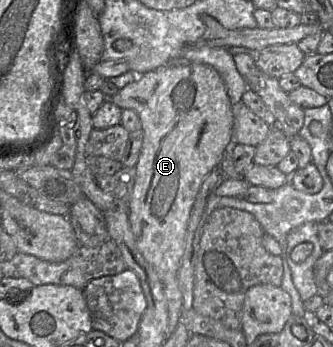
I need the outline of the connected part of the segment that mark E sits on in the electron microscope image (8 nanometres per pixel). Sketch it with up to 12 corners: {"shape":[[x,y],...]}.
{"shape":[[162,66],[105,97],[144,138],[138,250],[178,279],[199,189],[232,139],[213,67]]}

